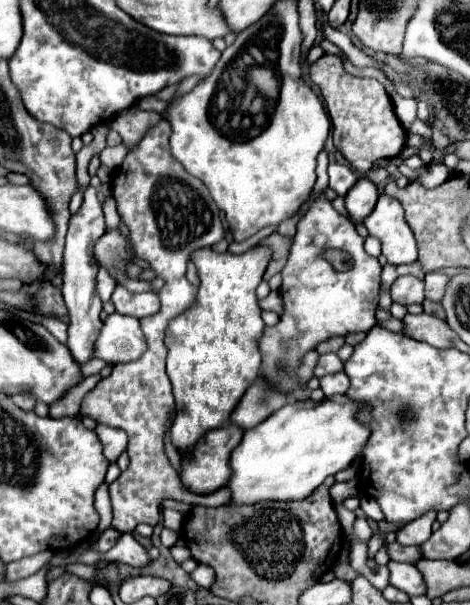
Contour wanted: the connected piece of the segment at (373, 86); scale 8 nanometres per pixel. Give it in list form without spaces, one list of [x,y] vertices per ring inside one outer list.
[[[325,54],[309,68],[311,82],[319,88],[333,124],[333,144],[345,156],[353,170],[365,174],[379,158],[395,158],[405,144],[405,130],[401,128],[391,100],[381,82],[369,78],[355,78],[343,70],[337,56]]]

